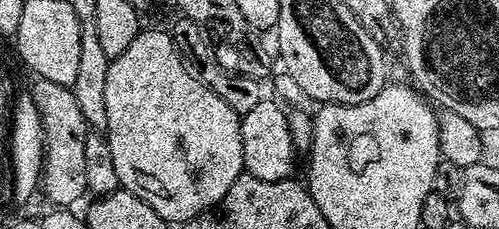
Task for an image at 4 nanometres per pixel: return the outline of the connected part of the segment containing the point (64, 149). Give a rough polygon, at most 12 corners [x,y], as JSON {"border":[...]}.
{"border":[[33,78],[44,130],[42,195],[86,195],[90,128],[71,87]]}

